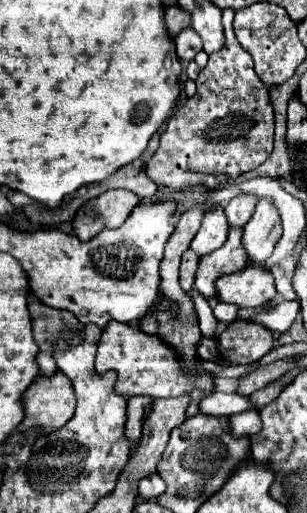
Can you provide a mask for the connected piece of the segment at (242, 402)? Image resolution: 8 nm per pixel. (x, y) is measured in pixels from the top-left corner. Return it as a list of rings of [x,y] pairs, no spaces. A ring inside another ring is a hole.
[[[211,391],[209,395],[205,395],[205,399],[201,399],[199,403],[199,411],[205,415],[213,415],[213,417],[229,417],[235,413],[241,413],[245,409],[251,409],[251,403],[247,397],[241,397],[237,393],[219,393],[219,391]]]

